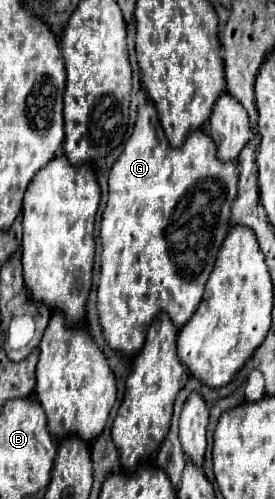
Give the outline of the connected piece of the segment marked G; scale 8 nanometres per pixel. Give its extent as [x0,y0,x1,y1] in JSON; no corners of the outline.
[97,104,237,358]

